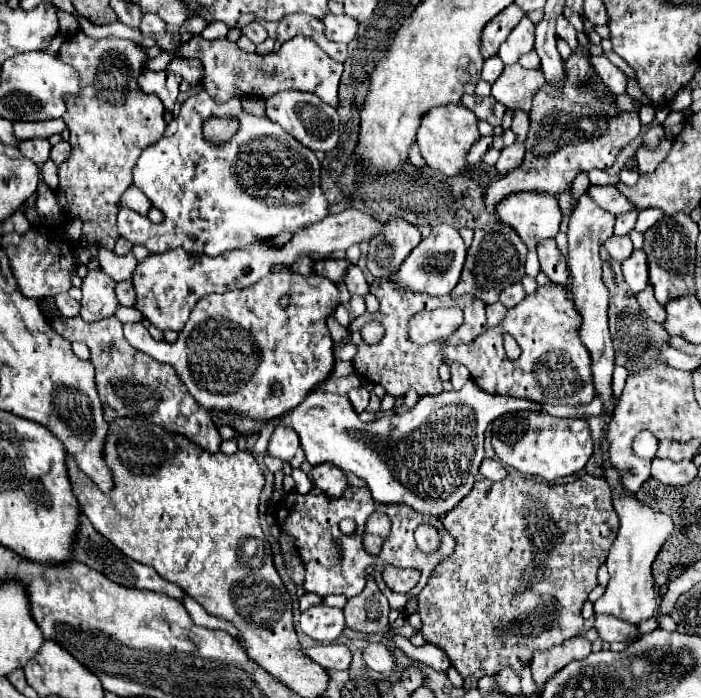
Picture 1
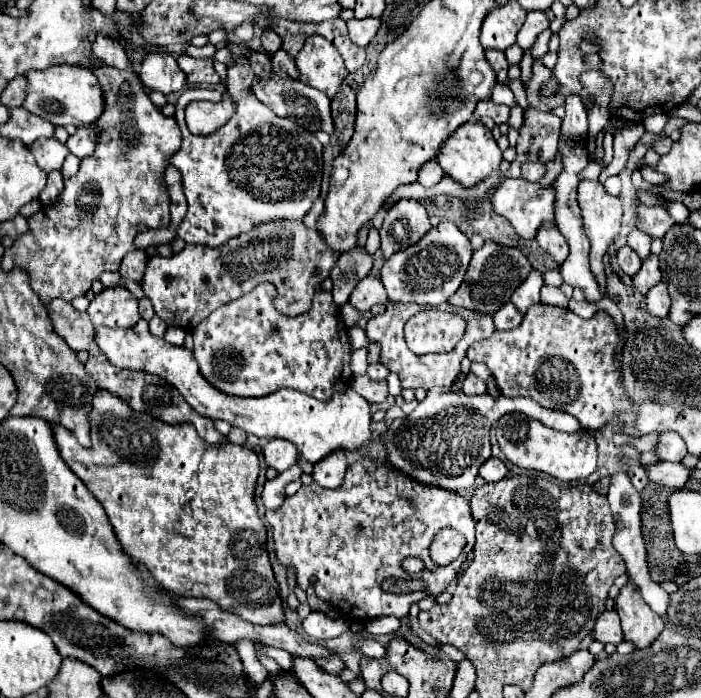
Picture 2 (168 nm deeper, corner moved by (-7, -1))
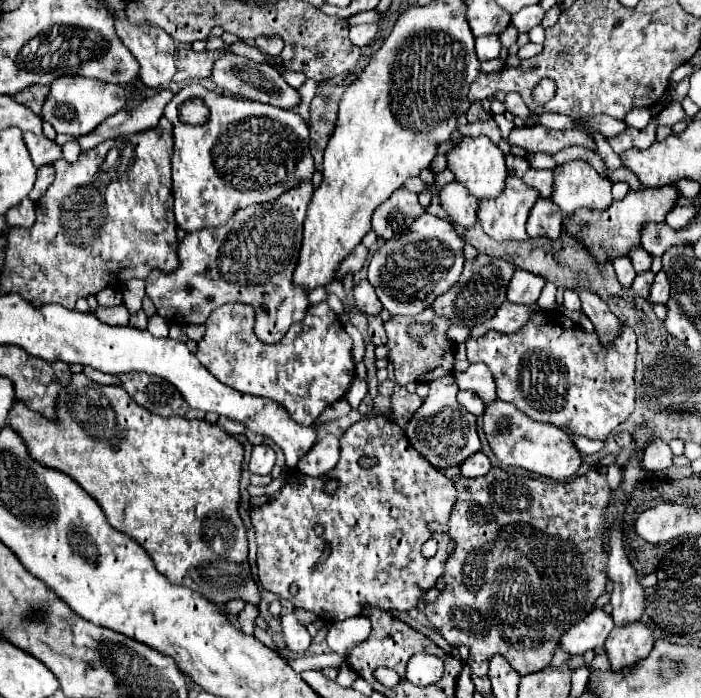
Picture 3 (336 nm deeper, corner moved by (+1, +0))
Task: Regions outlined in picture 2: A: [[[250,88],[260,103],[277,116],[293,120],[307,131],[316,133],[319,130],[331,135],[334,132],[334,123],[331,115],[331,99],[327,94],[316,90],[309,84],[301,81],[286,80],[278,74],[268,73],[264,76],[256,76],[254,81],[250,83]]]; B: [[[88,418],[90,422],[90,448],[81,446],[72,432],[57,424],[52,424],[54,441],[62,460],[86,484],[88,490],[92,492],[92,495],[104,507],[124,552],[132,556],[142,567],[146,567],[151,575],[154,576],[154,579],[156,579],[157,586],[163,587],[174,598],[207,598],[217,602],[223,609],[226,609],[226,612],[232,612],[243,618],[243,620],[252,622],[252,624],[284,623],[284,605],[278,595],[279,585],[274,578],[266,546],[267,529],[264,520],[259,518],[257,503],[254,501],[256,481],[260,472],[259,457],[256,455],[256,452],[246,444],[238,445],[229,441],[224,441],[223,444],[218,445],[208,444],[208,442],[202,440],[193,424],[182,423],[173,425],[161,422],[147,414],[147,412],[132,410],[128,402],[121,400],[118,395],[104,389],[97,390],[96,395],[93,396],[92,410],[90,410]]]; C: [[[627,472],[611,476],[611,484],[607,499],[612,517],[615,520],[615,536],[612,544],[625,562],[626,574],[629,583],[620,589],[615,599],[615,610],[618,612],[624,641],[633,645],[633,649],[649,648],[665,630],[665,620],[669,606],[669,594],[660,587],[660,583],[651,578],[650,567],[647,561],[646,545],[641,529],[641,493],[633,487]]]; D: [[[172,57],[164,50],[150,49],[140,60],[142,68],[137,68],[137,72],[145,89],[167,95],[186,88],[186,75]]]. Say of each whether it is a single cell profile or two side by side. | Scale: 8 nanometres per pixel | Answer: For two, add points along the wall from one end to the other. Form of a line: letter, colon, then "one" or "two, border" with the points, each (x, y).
A: one
B: one
C: two, border (629, 583), (632, 584), (643, 601), (662, 618)
D: one

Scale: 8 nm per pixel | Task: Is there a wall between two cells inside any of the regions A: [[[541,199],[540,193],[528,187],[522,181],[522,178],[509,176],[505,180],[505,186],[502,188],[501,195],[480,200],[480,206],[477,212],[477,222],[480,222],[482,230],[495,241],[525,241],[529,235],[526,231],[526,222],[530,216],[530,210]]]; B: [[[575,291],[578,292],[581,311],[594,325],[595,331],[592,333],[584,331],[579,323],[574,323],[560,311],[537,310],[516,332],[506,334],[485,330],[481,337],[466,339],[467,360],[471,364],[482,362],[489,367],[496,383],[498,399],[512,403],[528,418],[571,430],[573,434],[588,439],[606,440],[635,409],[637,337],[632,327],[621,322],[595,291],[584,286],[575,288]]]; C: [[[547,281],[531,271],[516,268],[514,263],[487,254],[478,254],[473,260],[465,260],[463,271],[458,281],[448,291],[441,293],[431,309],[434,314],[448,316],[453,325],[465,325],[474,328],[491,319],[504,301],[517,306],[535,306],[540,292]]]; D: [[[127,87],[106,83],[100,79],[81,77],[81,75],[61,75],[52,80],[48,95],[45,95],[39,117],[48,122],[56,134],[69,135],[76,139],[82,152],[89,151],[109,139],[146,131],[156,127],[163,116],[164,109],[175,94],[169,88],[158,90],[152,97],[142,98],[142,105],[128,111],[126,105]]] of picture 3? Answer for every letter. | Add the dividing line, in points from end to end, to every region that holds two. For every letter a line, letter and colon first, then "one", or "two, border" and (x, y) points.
A: one
B: two, border (621, 322), (617, 335), (606, 345), (599, 340), (595, 330)
C: two, border (517, 268), (507, 284), (507, 299)
D: two, border (126, 108), (107, 116), (87, 133), (81, 134), (76, 139)

